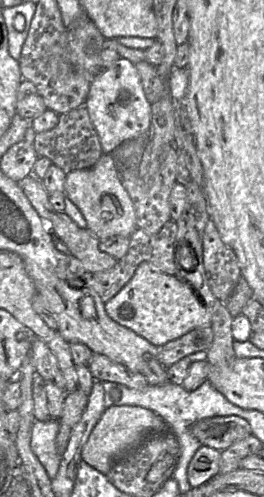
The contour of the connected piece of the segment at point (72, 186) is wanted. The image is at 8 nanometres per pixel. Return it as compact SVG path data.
M103 153L90 168L69 172L66 175L65 194L80 209L88 229L98 239L114 235L130 237L137 229L135 208L122 184L112 154Z

